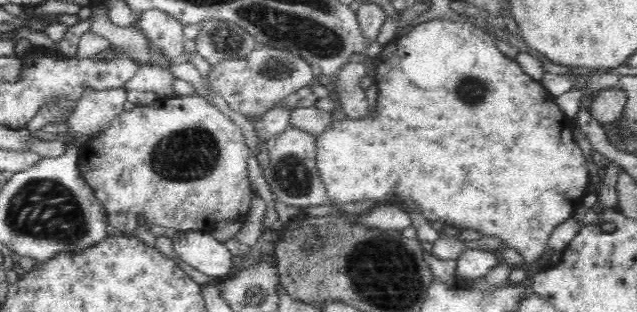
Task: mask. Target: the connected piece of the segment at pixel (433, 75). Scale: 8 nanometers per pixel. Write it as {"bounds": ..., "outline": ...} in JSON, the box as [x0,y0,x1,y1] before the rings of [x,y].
{"bounds":[317,20,590,263],"outline":[[[429,20],[418,25],[415,25],[410,32],[407,32],[404,36],[396,37],[391,42],[387,43],[380,52],[379,56],[373,62],[375,64],[374,77],[379,83],[379,96],[377,97],[376,110],[375,112],[369,112],[365,118],[361,120],[351,120],[346,118],[344,120],[335,120],[325,132],[317,134],[317,170],[320,172],[321,180],[324,180],[325,191],[329,195],[330,202],[334,204],[342,205],[346,202],[357,202],[363,200],[373,200],[376,202],[381,202],[381,204],[400,204],[402,200],[411,198],[414,200],[415,204],[422,211],[423,216],[429,221],[439,221],[444,222],[447,225],[456,225],[457,227],[463,228],[472,228],[474,231],[477,231],[482,234],[482,236],[497,237],[502,241],[502,248],[511,248],[515,251],[518,251],[521,256],[523,256],[524,263],[532,263],[537,261],[540,256],[547,250],[547,242],[549,242],[549,236],[551,232],[554,232],[556,226],[559,226],[564,220],[573,217],[578,204],[588,193],[588,187],[590,186],[590,176],[587,170],[587,160],[583,157],[583,152],[579,149],[575,138],[573,136],[574,123],[570,117],[567,117],[566,114],[557,106],[556,100],[553,99],[553,96],[550,95],[545,87],[538,83],[534,78],[529,76],[524,69],[521,68],[521,65],[515,60],[507,57],[499,49],[495,43],[494,38],[487,34],[485,30],[469,23],[469,22],[453,22],[449,20]]]}

